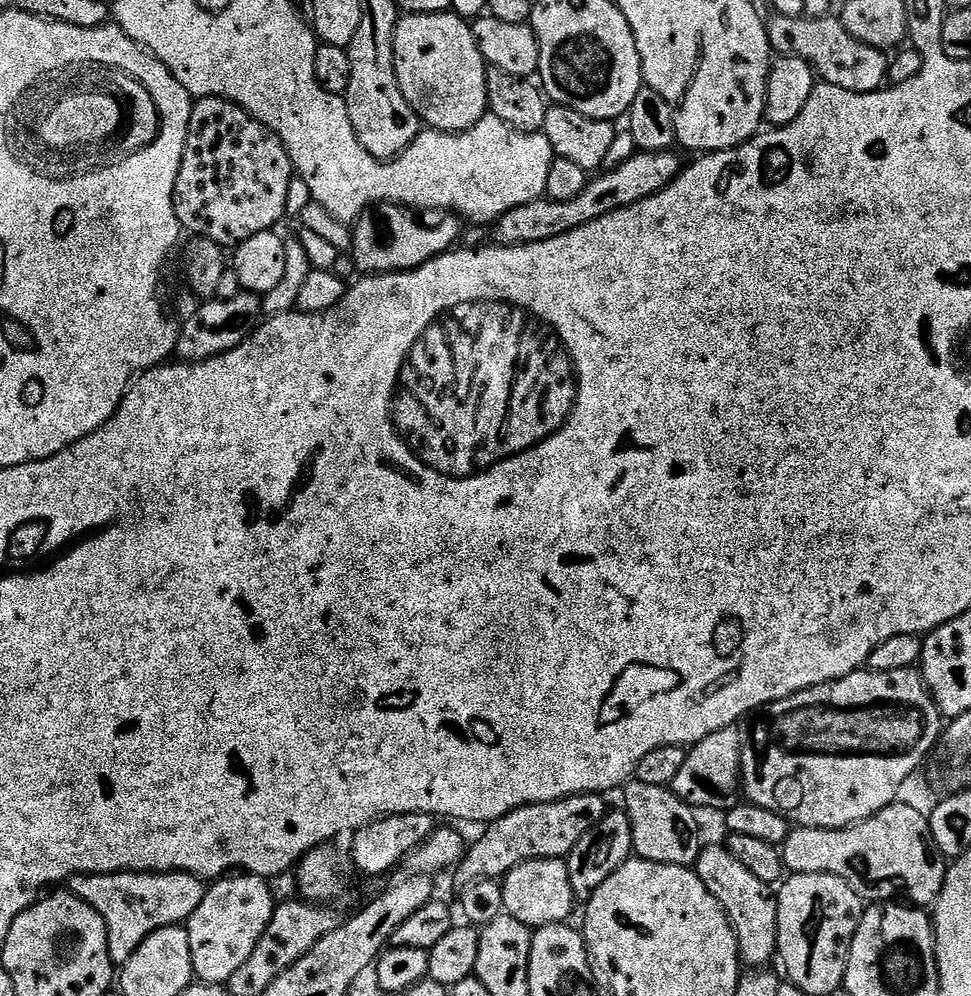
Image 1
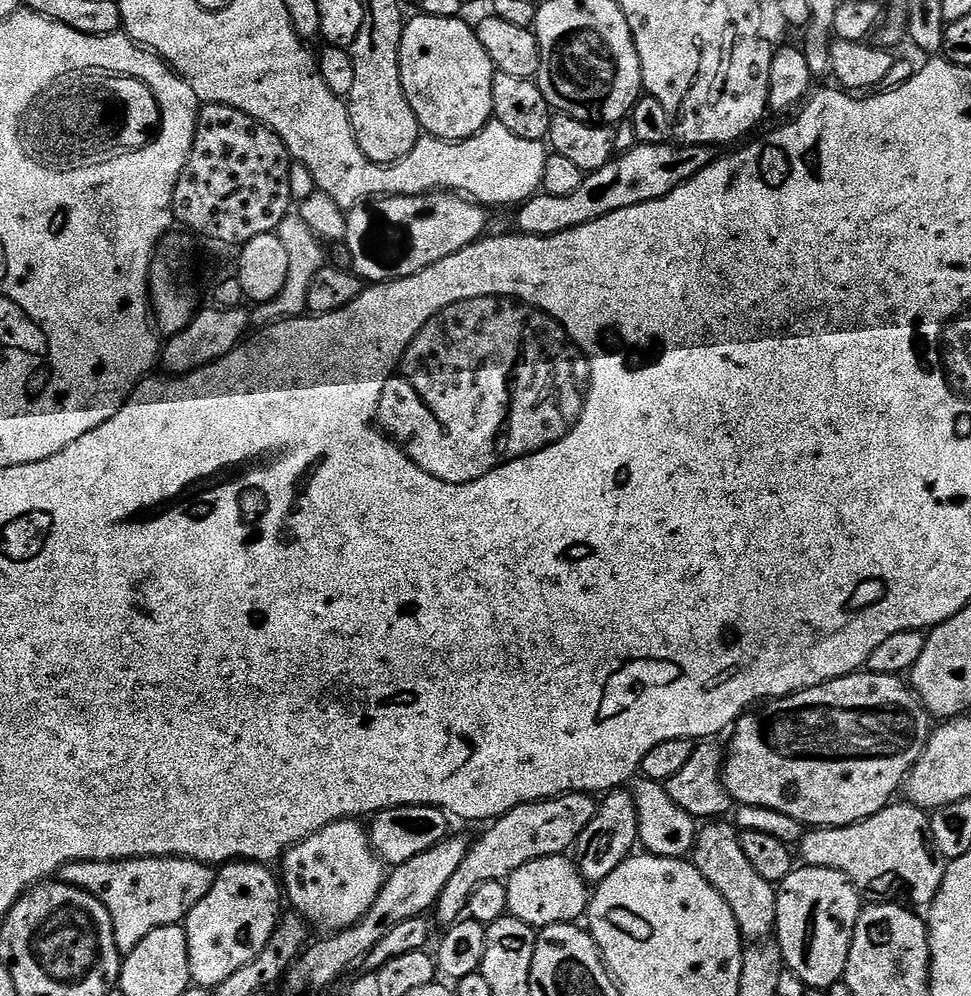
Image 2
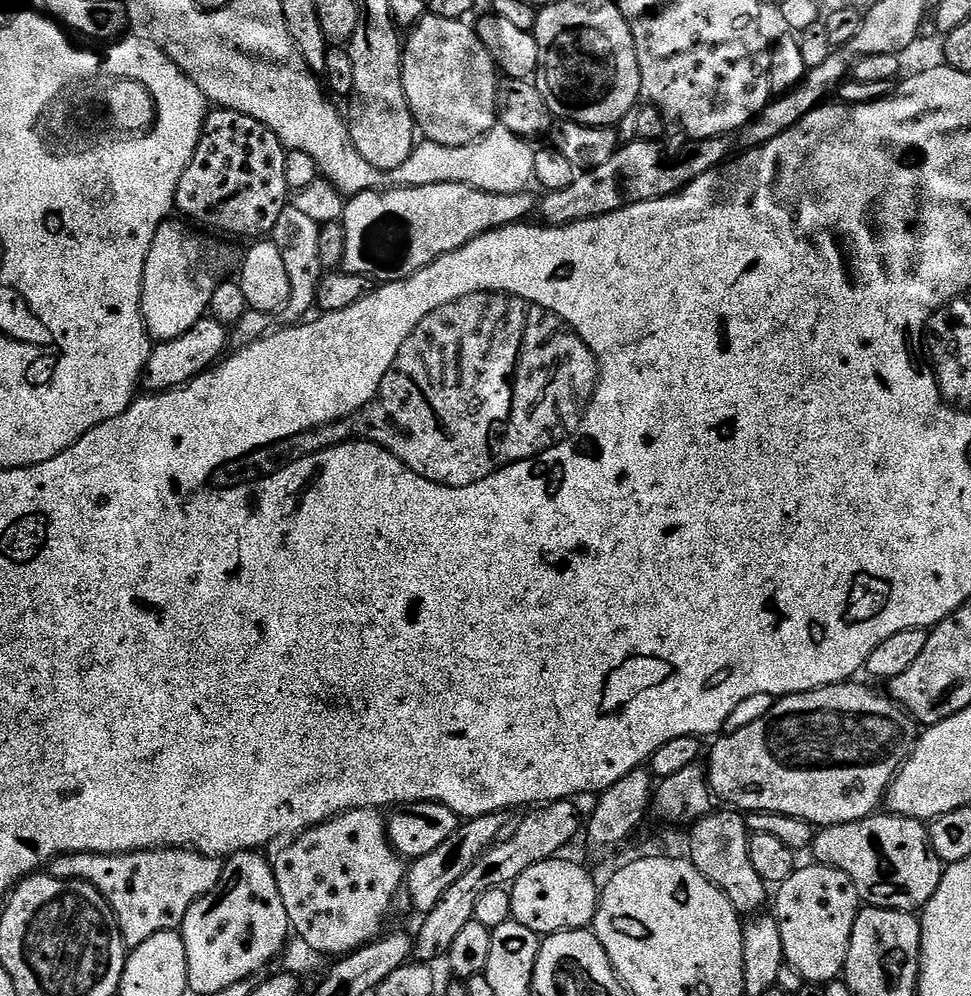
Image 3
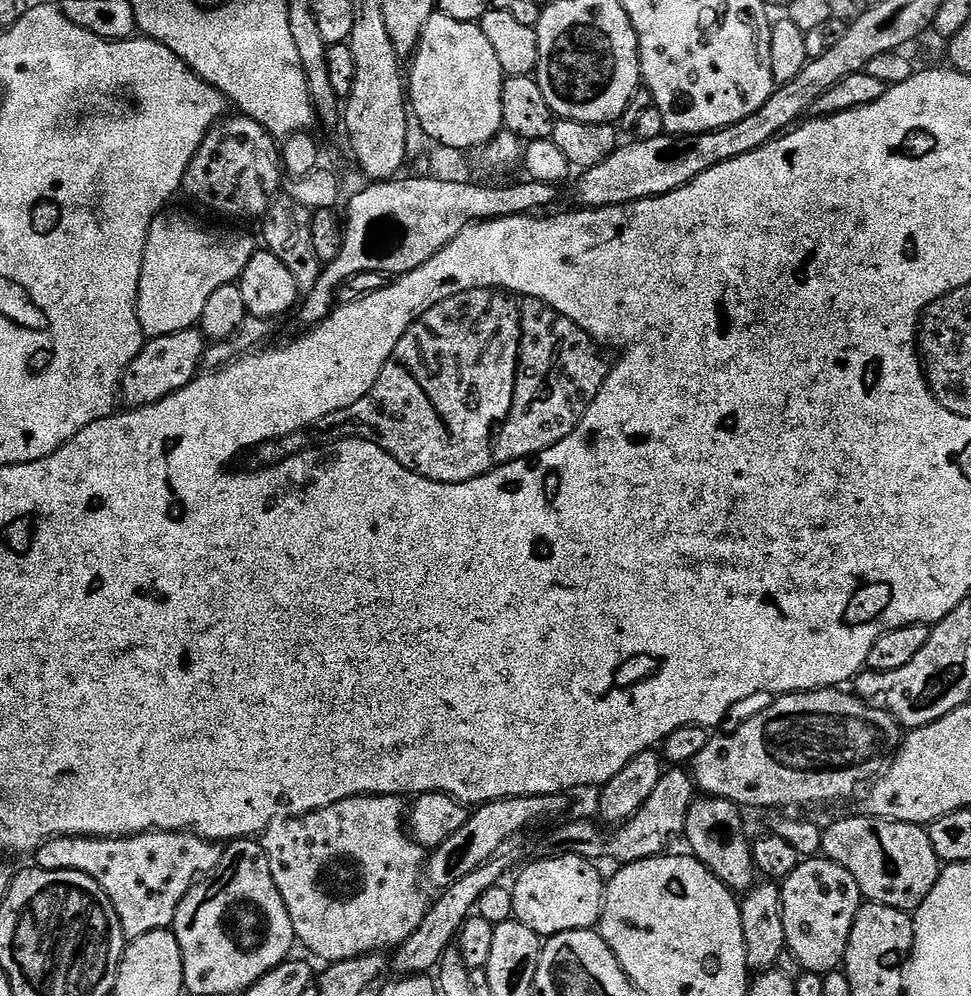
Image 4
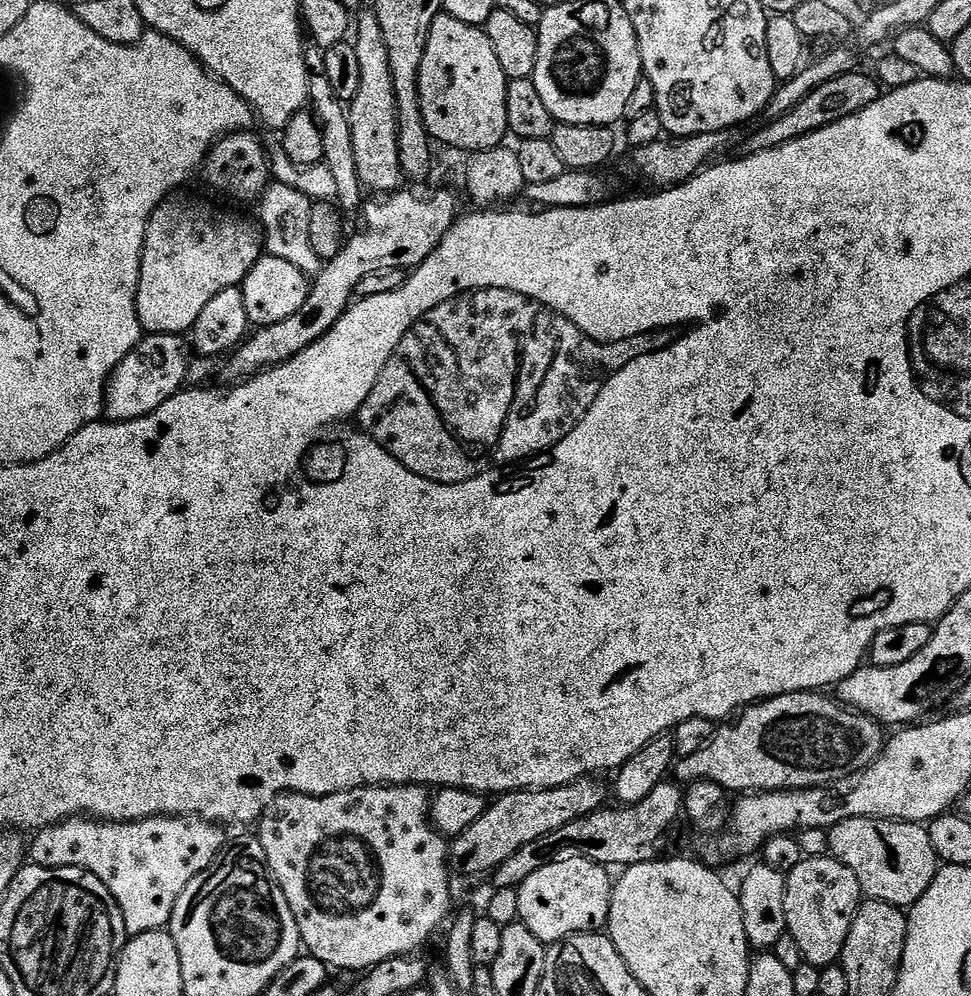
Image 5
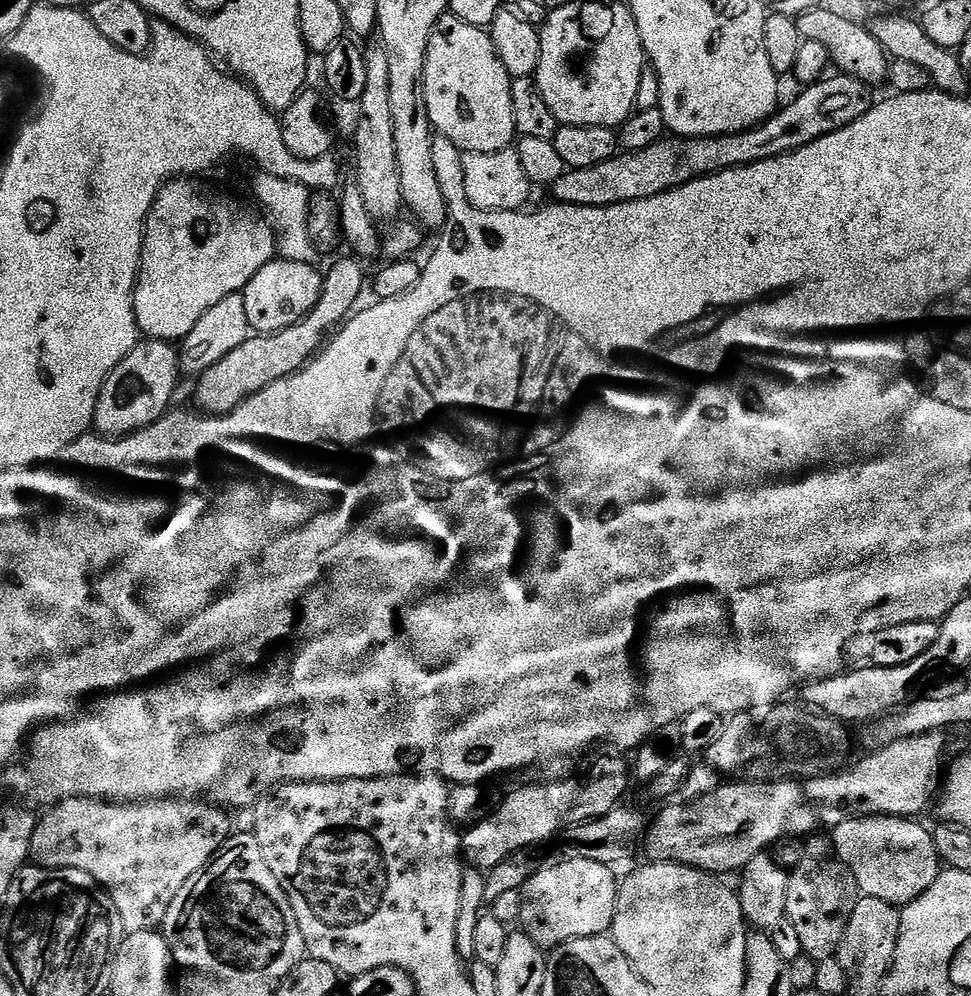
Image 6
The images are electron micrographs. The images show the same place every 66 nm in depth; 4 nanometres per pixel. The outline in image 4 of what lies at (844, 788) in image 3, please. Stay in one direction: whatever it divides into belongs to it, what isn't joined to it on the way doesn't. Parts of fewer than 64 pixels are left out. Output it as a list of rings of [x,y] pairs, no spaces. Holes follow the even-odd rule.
[[[821,688],[818,692],[789,692],[775,697],[776,700],[769,708],[761,710],[757,716],[749,718],[745,724],[737,726],[733,732],[728,732],[725,736],[713,735],[709,739],[706,750],[698,754],[690,765],[690,775],[699,791],[709,796],[726,798],[730,802],[748,808],[804,808],[807,804],[832,804],[835,800],[844,800],[847,796],[852,796],[856,792],[859,784],[867,785],[875,781],[883,773],[884,769],[892,763],[896,753],[900,751],[902,743],[902,725],[896,721],[888,712],[880,708],[870,706],[865,700],[848,690],[837,690],[834,688]]]

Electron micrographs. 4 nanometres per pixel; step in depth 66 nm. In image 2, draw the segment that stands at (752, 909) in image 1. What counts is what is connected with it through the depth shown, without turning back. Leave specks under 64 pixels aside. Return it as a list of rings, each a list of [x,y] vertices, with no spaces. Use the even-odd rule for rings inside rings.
[[[708,822],[699,829],[695,848],[690,853],[691,863],[726,898],[726,906],[734,910],[734,918],[740,927],[740,935],[748,942],[764,942],[773,935],[776,927],[776,894],[777,889],[750,862],[746,862],[746,854],[742,854],[740,832],[728,822]]]

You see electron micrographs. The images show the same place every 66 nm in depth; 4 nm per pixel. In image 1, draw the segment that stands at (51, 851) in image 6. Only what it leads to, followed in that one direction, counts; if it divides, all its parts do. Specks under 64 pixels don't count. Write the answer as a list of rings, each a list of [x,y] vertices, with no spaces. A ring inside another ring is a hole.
[[[103,872],[82,874],[67,881],[67,891],[82,898],[106,922],[108,945],[113,965],[122,966],[160,928],[174,928],[183,925],[198,906],[206,884],[201,877],[188,872]]]

